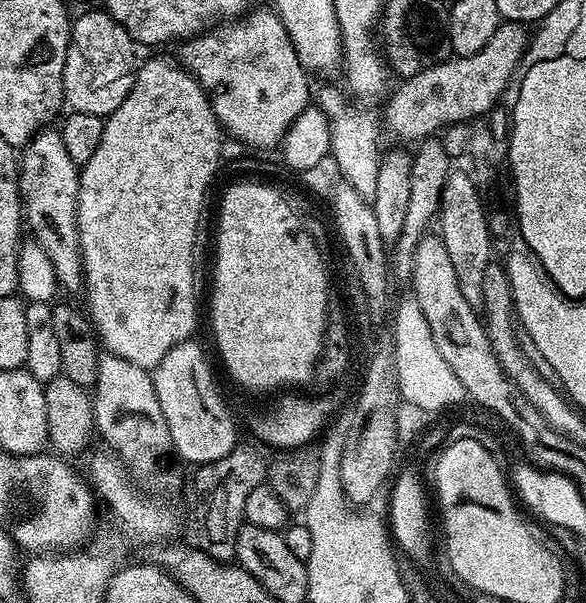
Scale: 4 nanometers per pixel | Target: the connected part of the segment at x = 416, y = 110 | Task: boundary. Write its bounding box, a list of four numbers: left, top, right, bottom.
[383,24,516,144]

